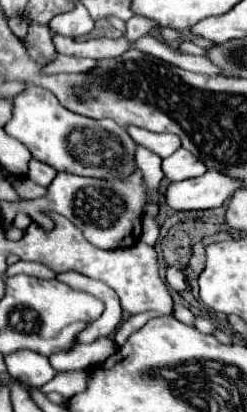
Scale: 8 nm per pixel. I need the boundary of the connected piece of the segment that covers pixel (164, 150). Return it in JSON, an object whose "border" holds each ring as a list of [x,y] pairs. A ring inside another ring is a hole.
{"border":[[[127,127],[127,131],[136,144],[153,151],[159,157],[171,155],[181,147],[180,139],[177,139],[177,135],[171,135],[171,133],[149,133],[149,131],[137,129],[137,127]]]}

